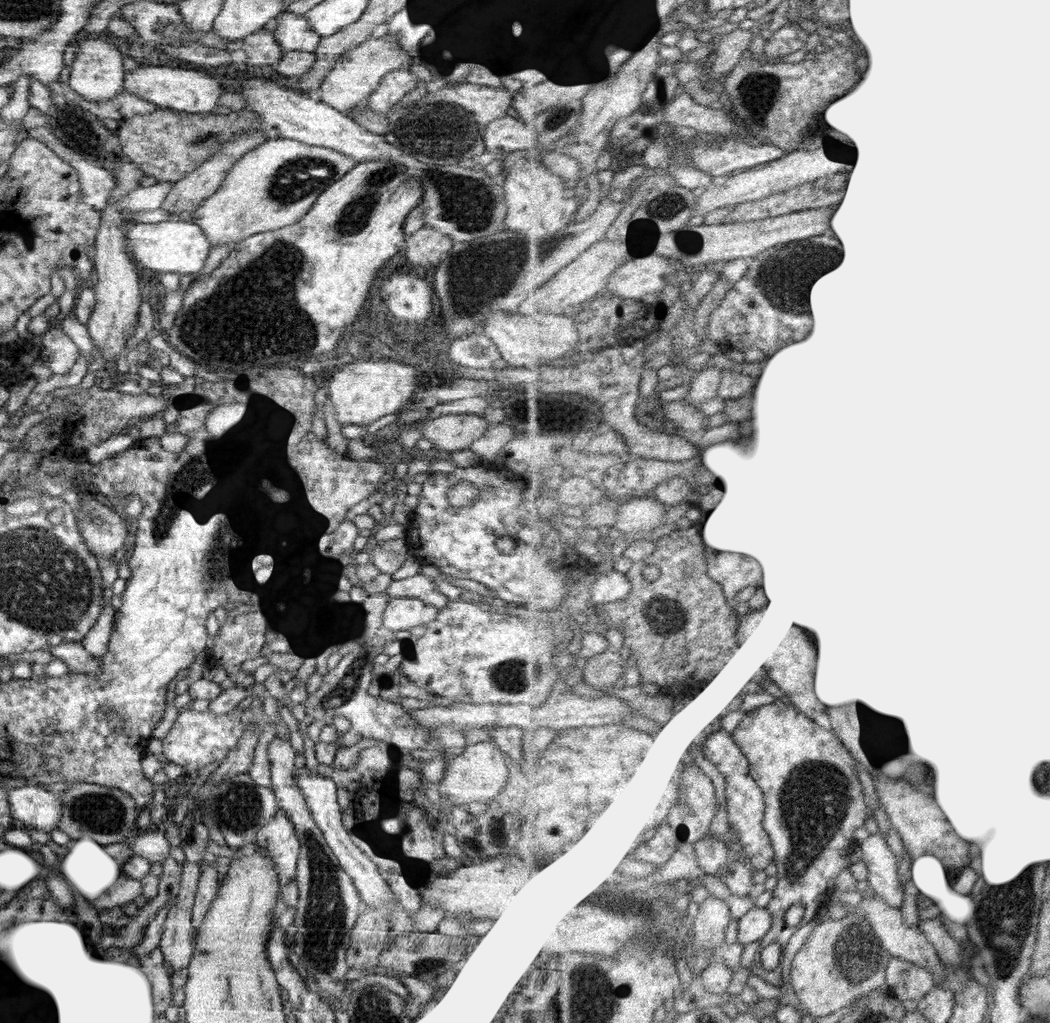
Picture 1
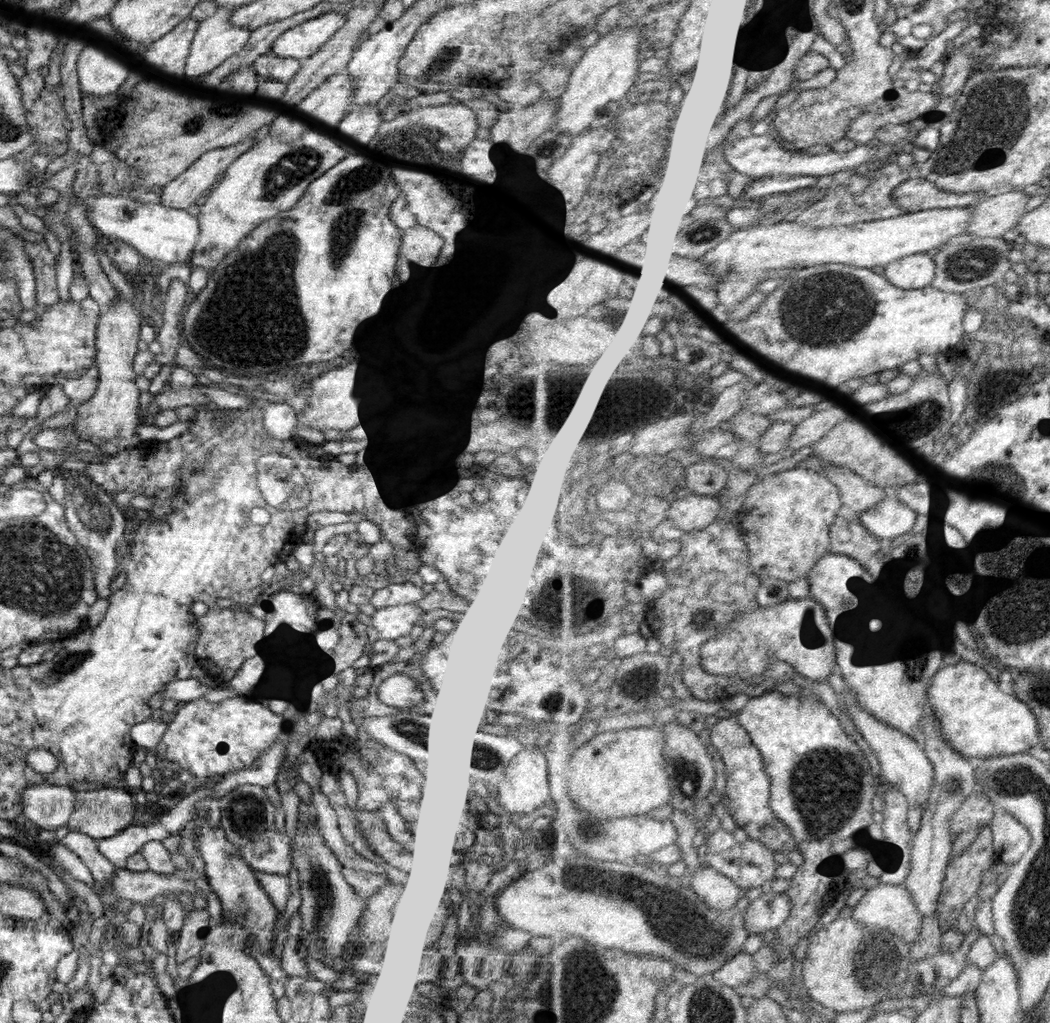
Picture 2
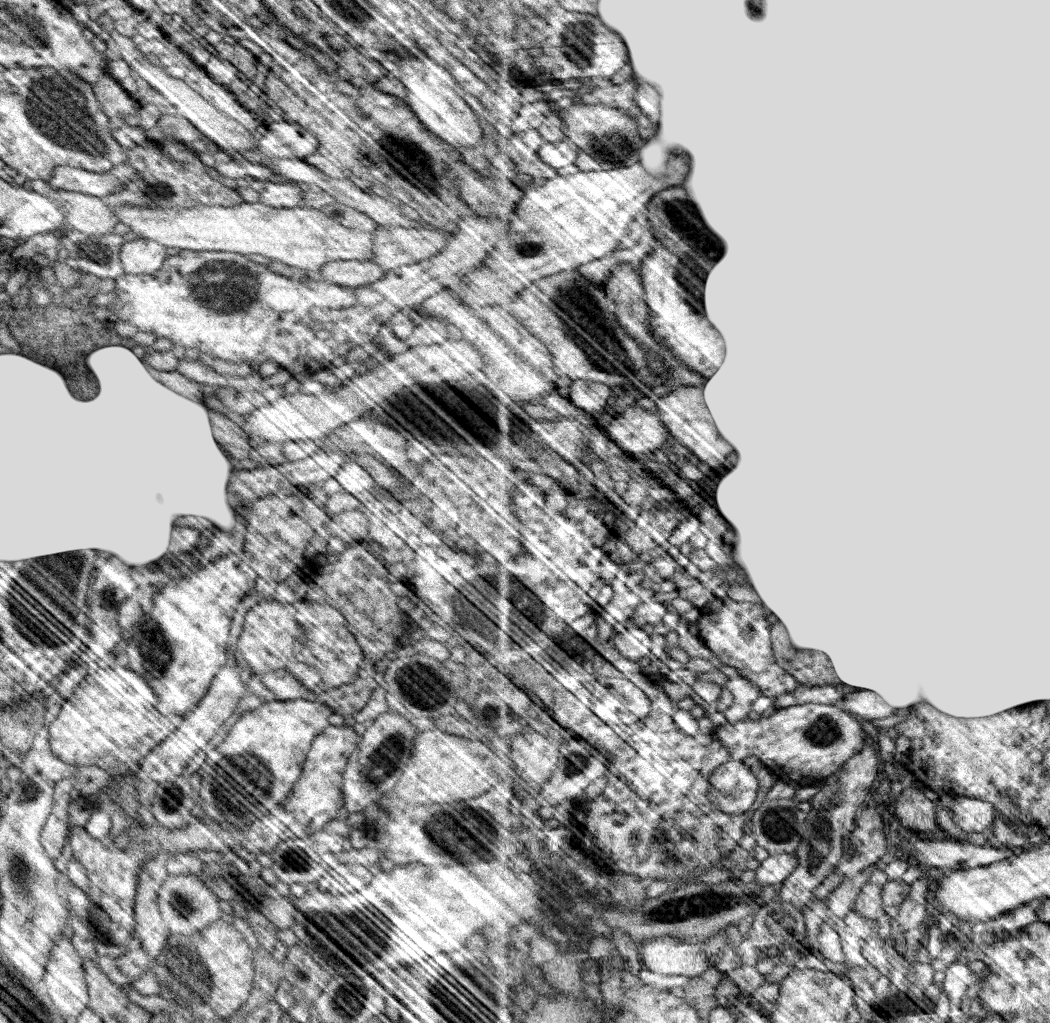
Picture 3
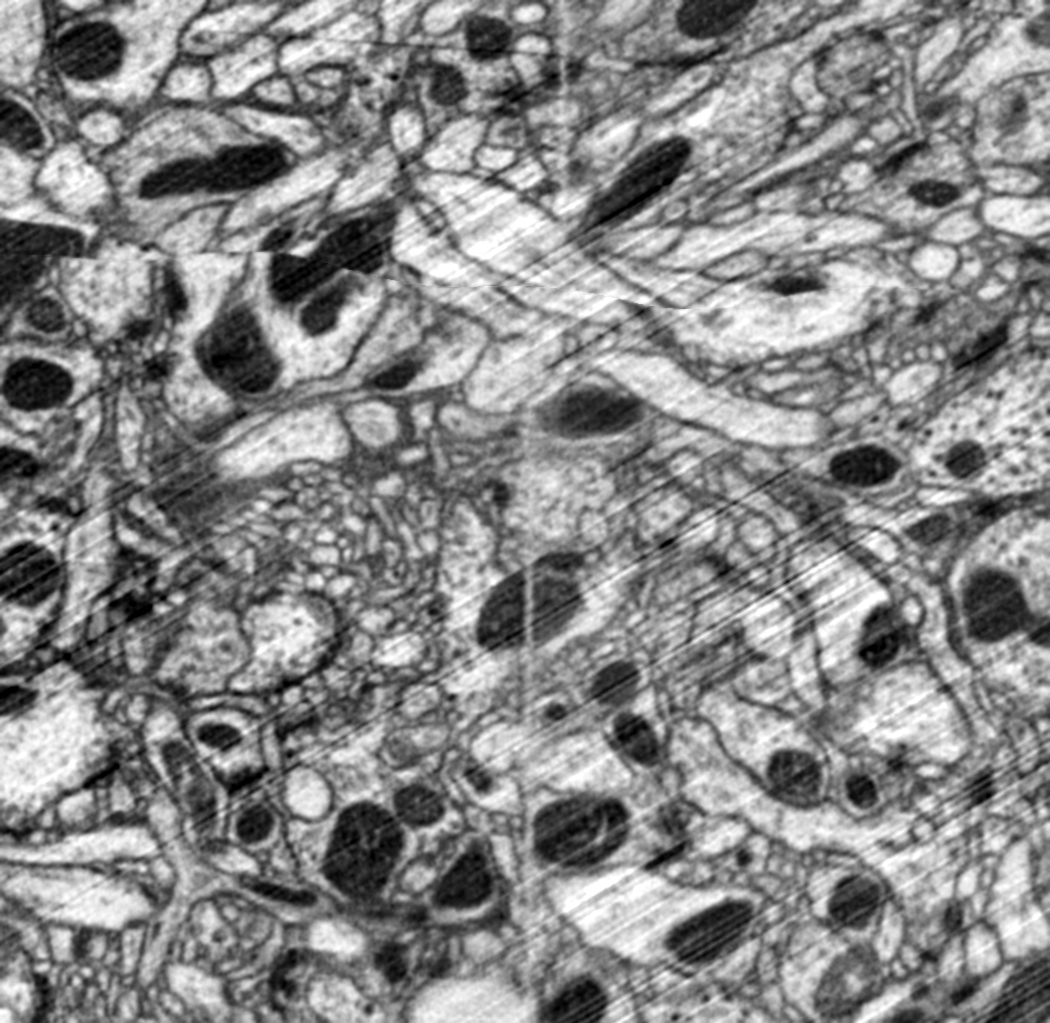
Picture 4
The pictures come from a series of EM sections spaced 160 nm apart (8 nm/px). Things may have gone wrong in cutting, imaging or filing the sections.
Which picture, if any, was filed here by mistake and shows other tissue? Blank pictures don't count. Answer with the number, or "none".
none

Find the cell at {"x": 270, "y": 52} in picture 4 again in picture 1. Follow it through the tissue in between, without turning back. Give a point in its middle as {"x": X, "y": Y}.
{"x": 247, "y": 6}

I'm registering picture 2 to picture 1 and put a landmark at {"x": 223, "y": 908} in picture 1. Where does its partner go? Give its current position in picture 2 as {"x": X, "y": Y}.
{"x": 219, "y": 909}

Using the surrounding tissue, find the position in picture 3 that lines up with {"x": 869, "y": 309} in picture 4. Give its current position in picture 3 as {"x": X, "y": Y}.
{"x": 162, "y": 309}

